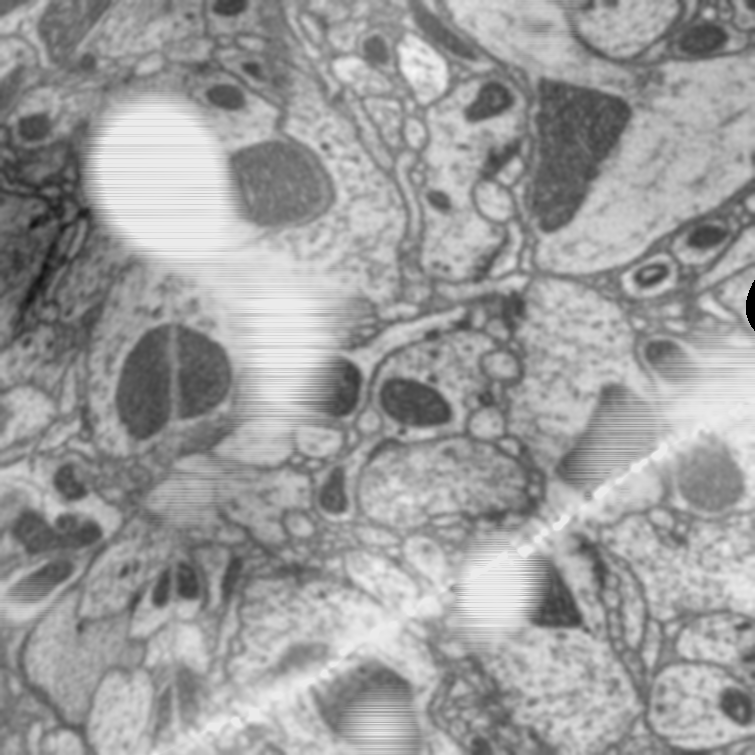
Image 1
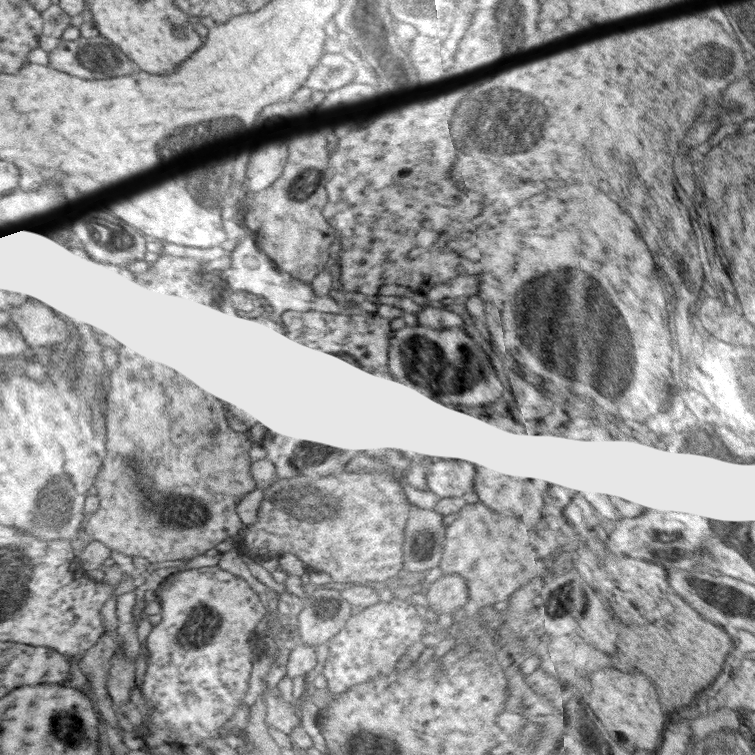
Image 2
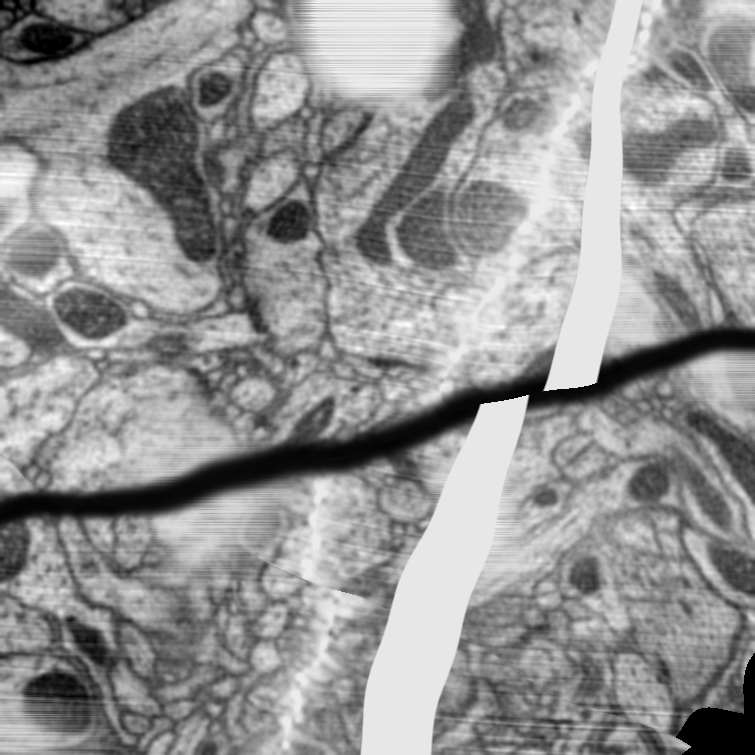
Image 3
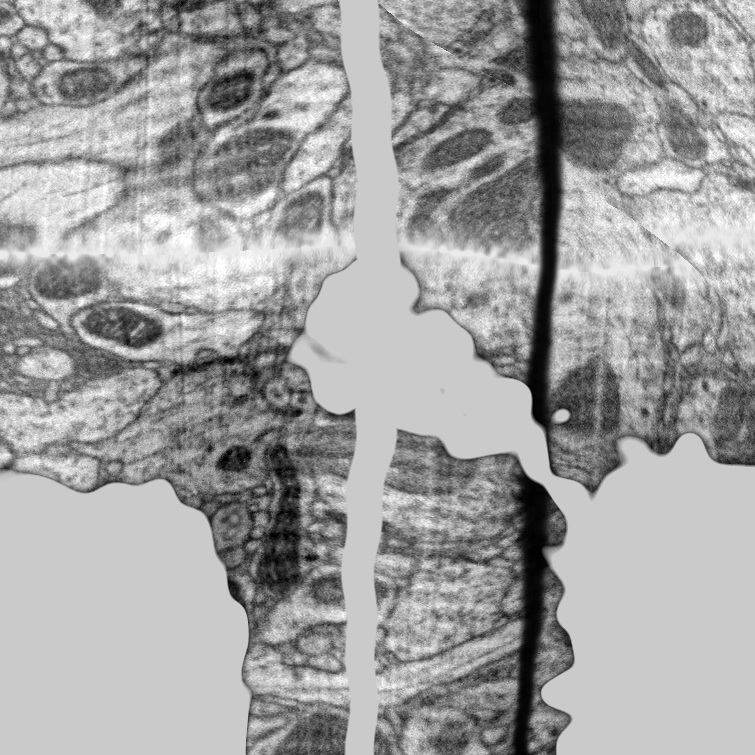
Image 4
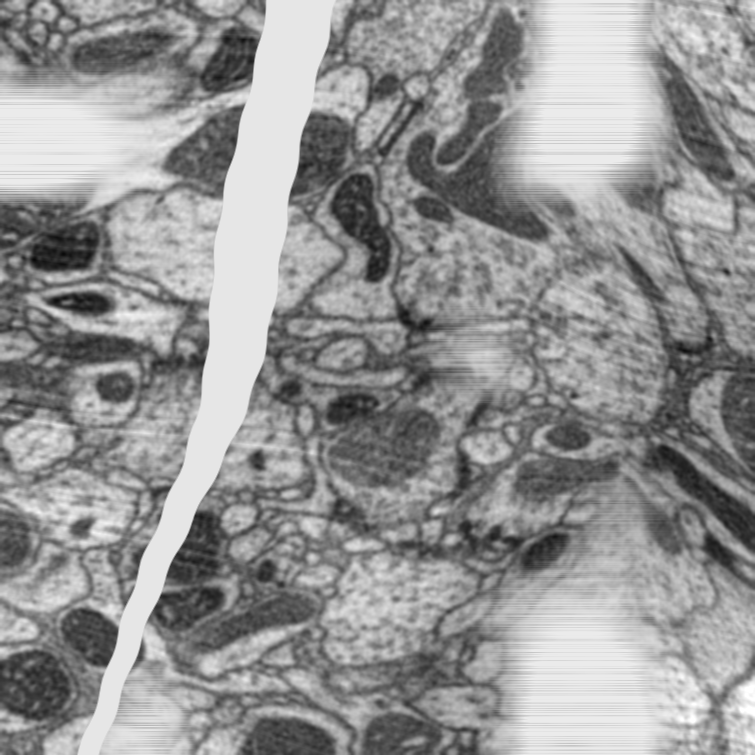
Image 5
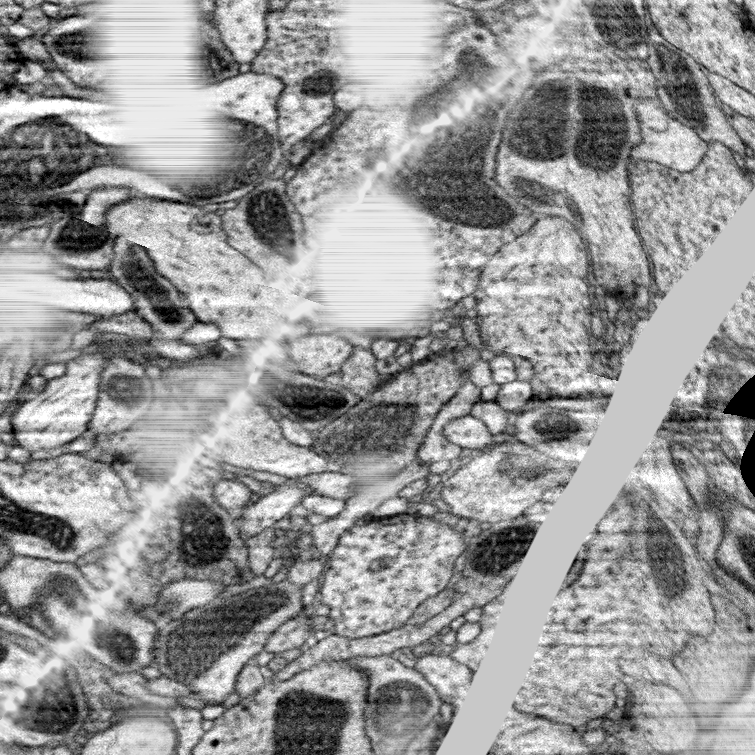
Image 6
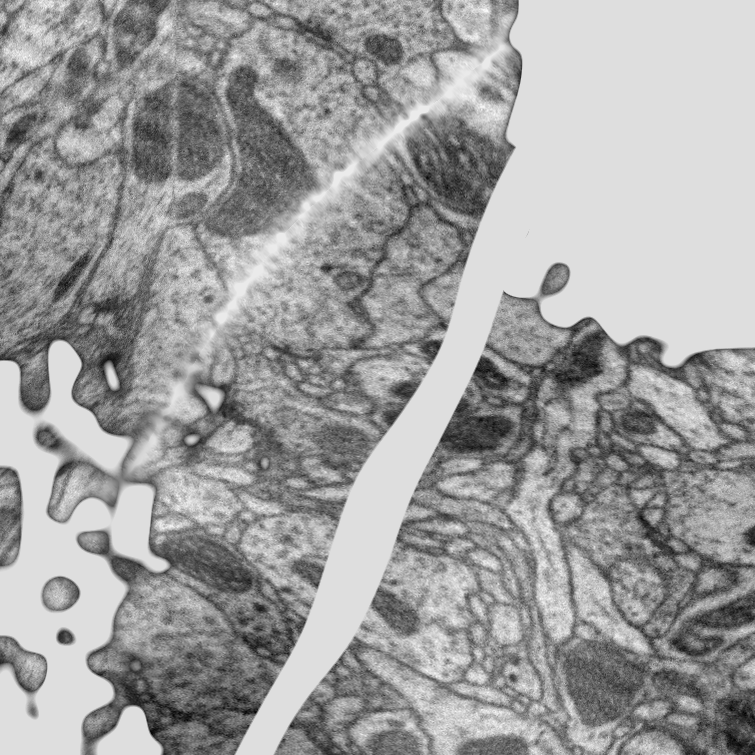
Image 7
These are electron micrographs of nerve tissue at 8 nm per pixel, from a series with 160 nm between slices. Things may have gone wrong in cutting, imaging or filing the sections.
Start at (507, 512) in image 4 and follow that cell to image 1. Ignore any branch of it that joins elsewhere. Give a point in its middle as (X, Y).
(402, 487)

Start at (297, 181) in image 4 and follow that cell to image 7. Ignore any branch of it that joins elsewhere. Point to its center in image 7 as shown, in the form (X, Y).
(390, 6)

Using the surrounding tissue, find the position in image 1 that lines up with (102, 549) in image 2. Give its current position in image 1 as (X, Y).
(649, 511)

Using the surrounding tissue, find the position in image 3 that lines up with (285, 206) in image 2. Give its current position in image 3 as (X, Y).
(278, 246)

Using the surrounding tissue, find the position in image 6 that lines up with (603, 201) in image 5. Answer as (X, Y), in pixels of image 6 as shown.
(571, 170)

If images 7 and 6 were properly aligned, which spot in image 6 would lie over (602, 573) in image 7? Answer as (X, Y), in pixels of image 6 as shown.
(195, 542)

